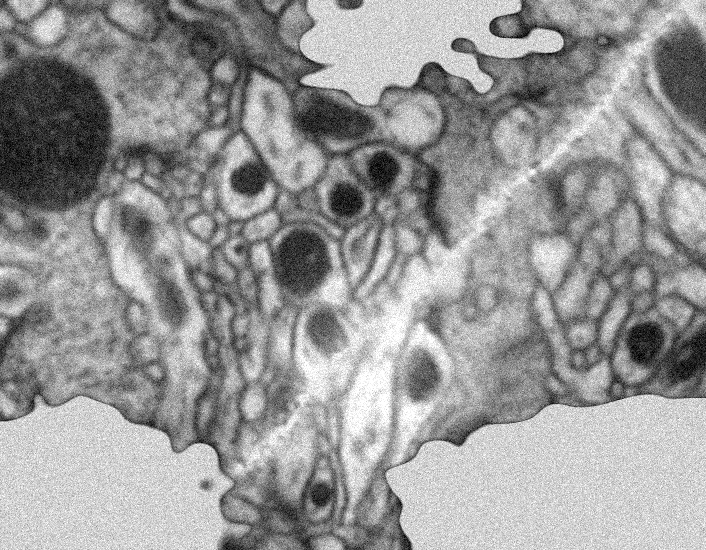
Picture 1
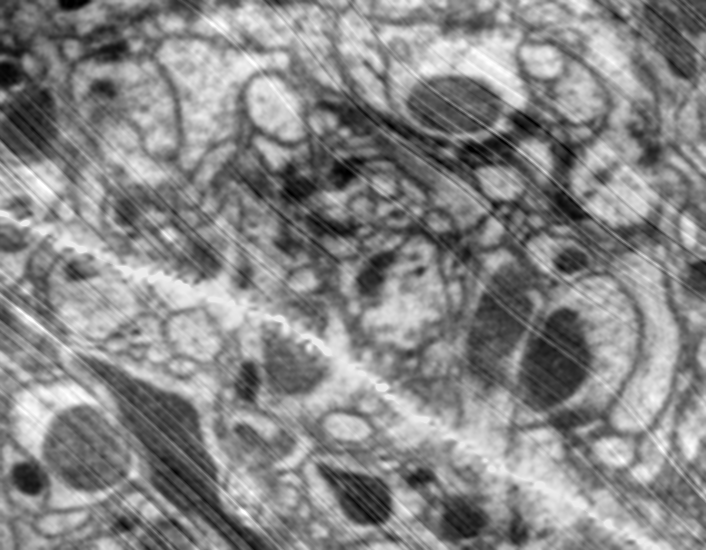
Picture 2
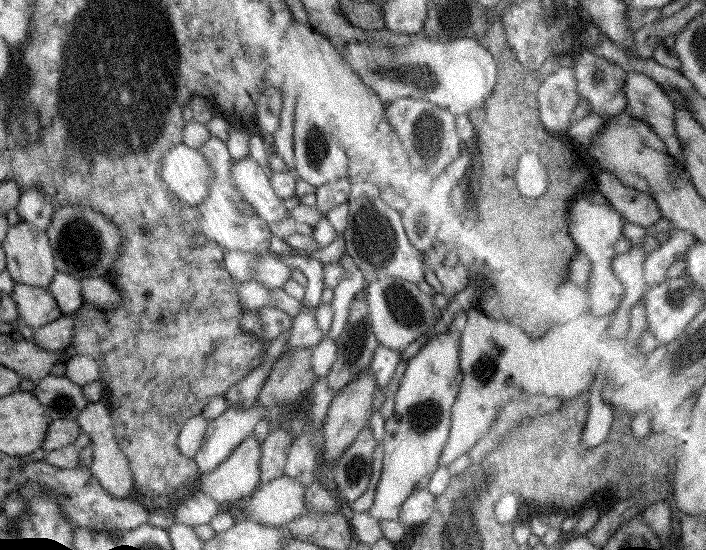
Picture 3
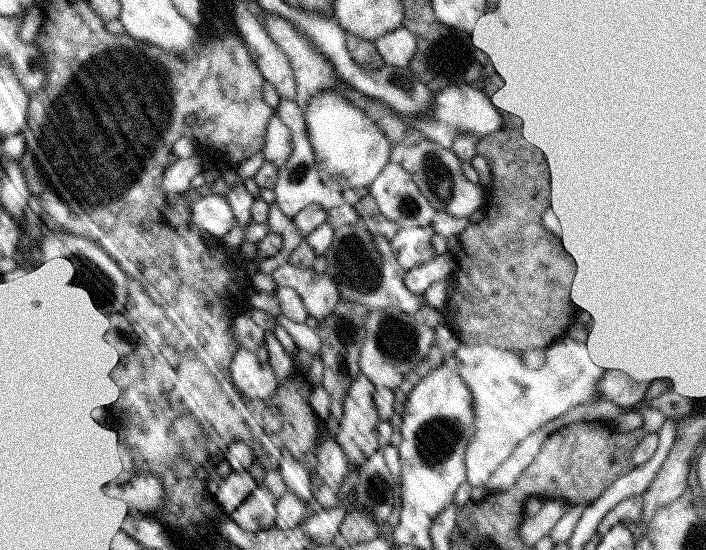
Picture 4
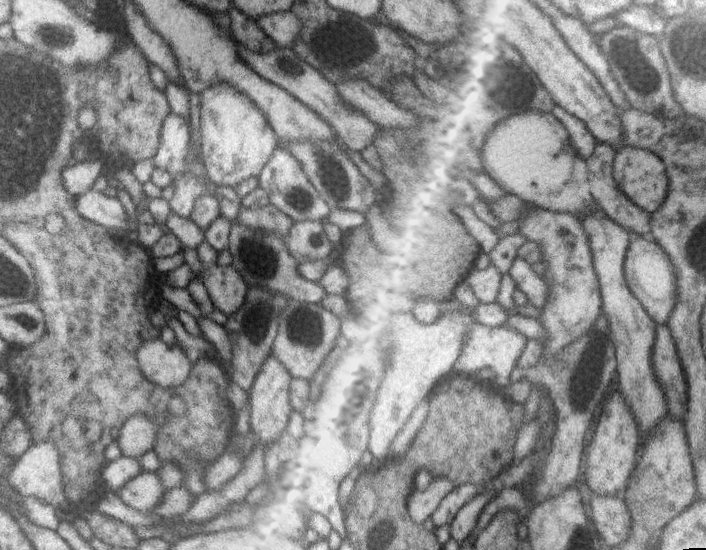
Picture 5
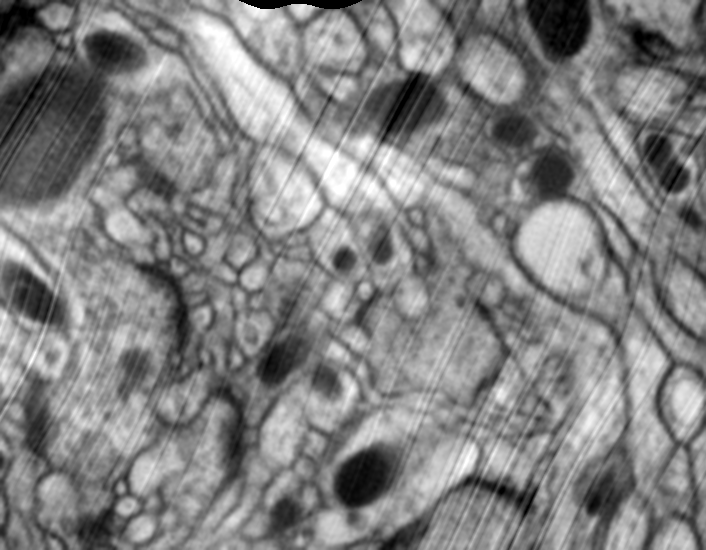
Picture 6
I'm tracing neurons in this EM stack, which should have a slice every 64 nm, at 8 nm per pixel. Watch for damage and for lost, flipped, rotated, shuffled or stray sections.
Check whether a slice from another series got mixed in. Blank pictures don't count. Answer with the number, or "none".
2

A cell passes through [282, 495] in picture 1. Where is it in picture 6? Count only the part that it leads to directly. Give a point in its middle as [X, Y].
[279, 438]

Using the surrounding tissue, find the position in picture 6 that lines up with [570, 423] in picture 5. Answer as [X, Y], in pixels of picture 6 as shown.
[584, 521]

